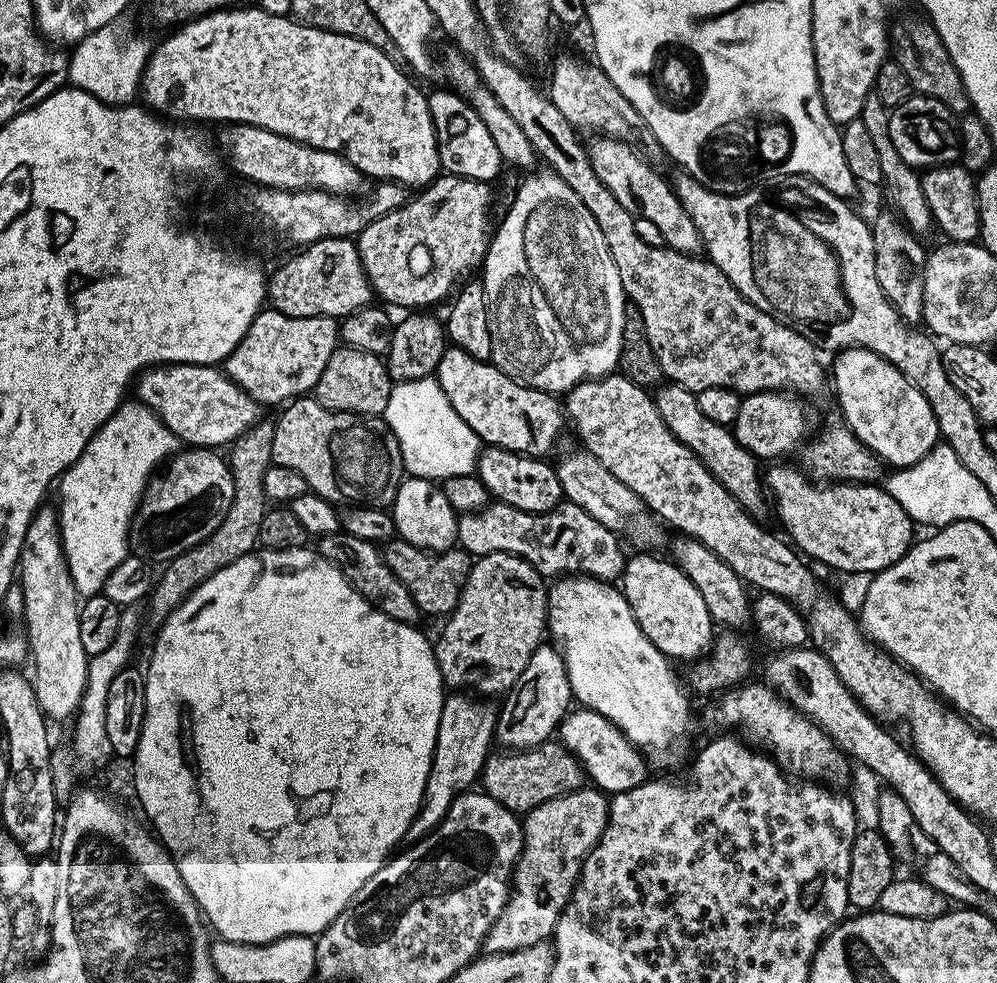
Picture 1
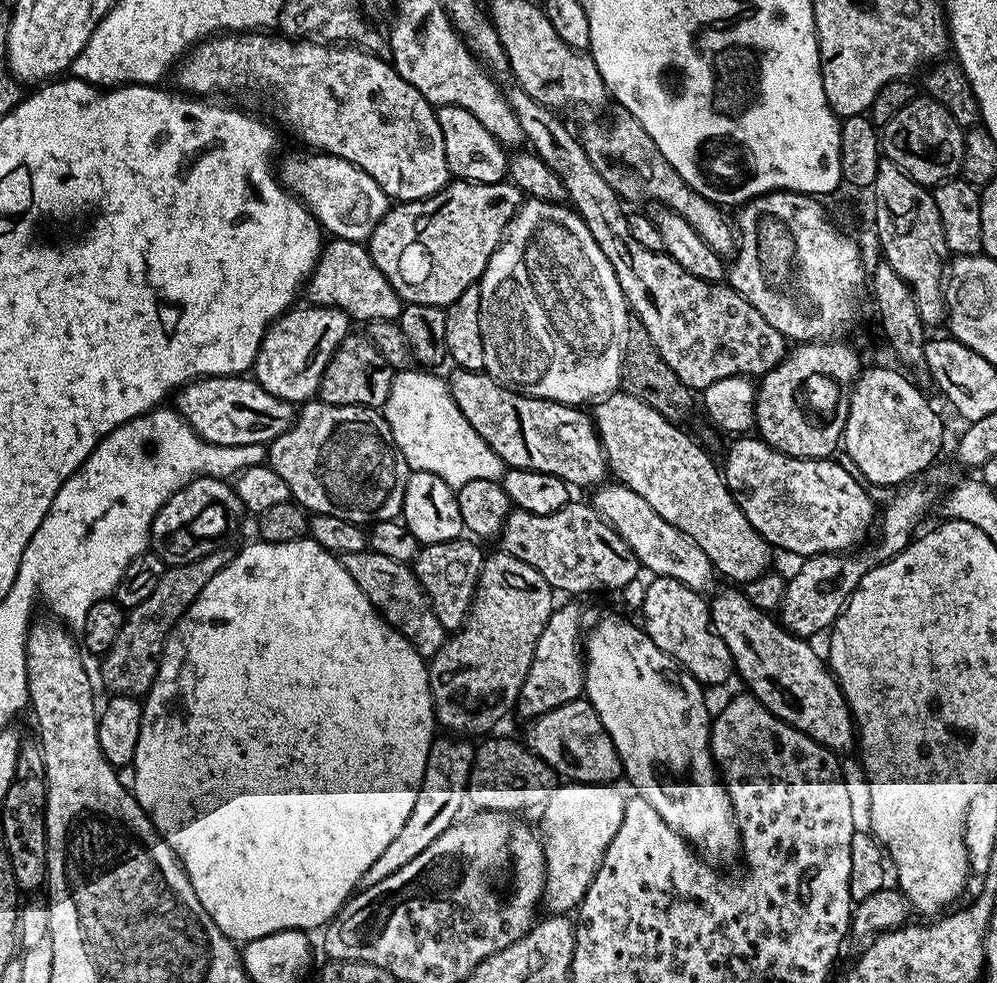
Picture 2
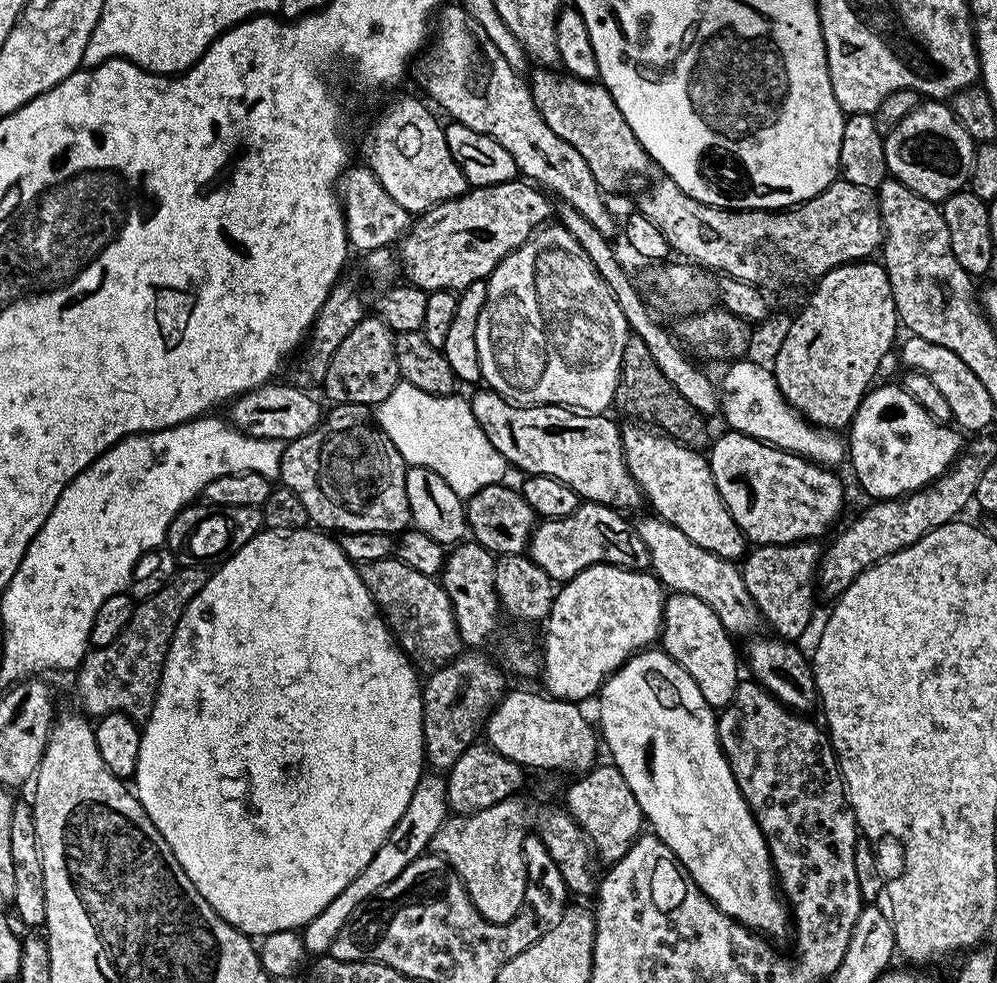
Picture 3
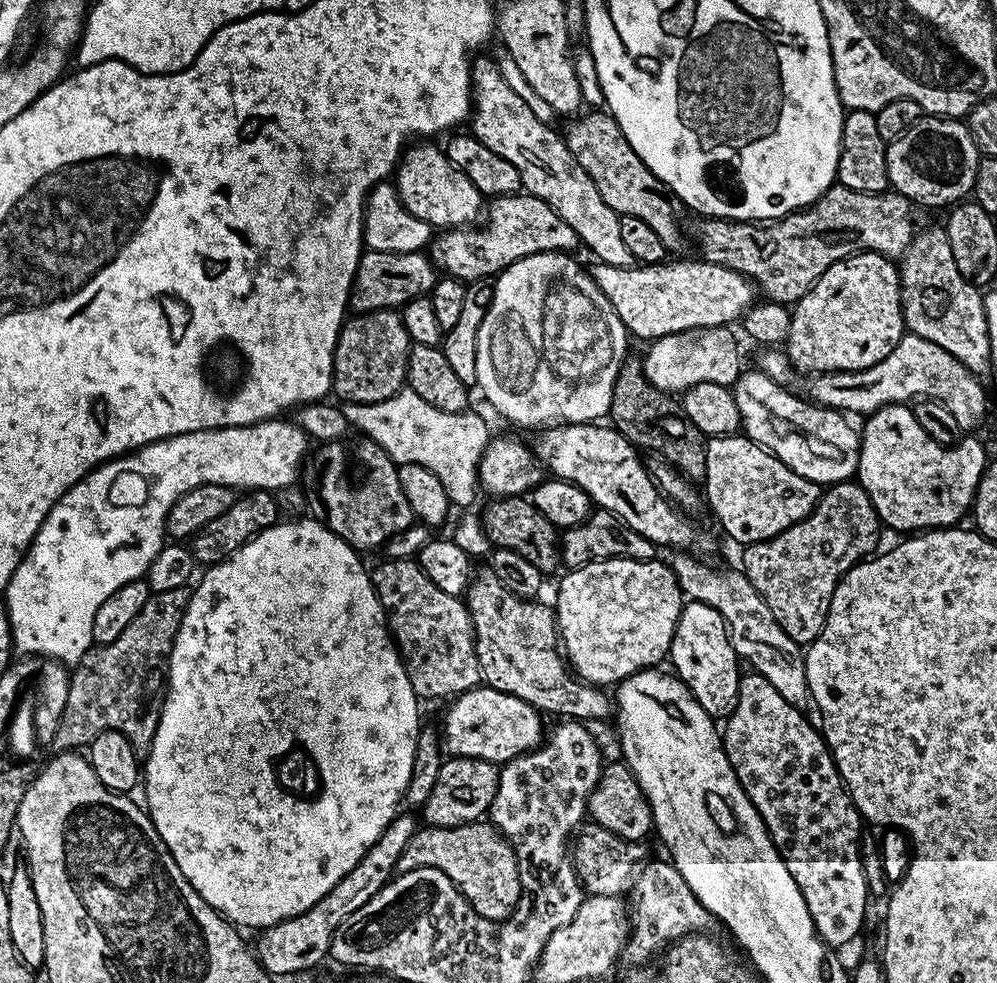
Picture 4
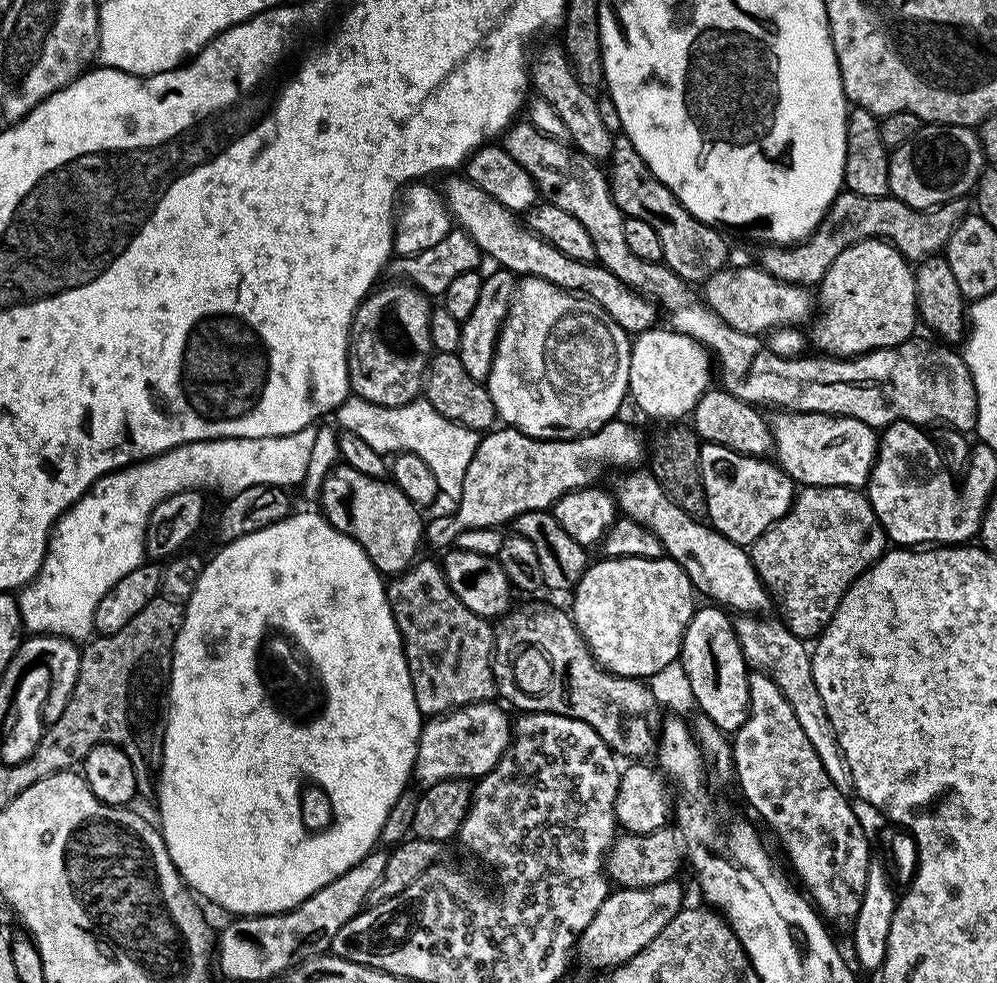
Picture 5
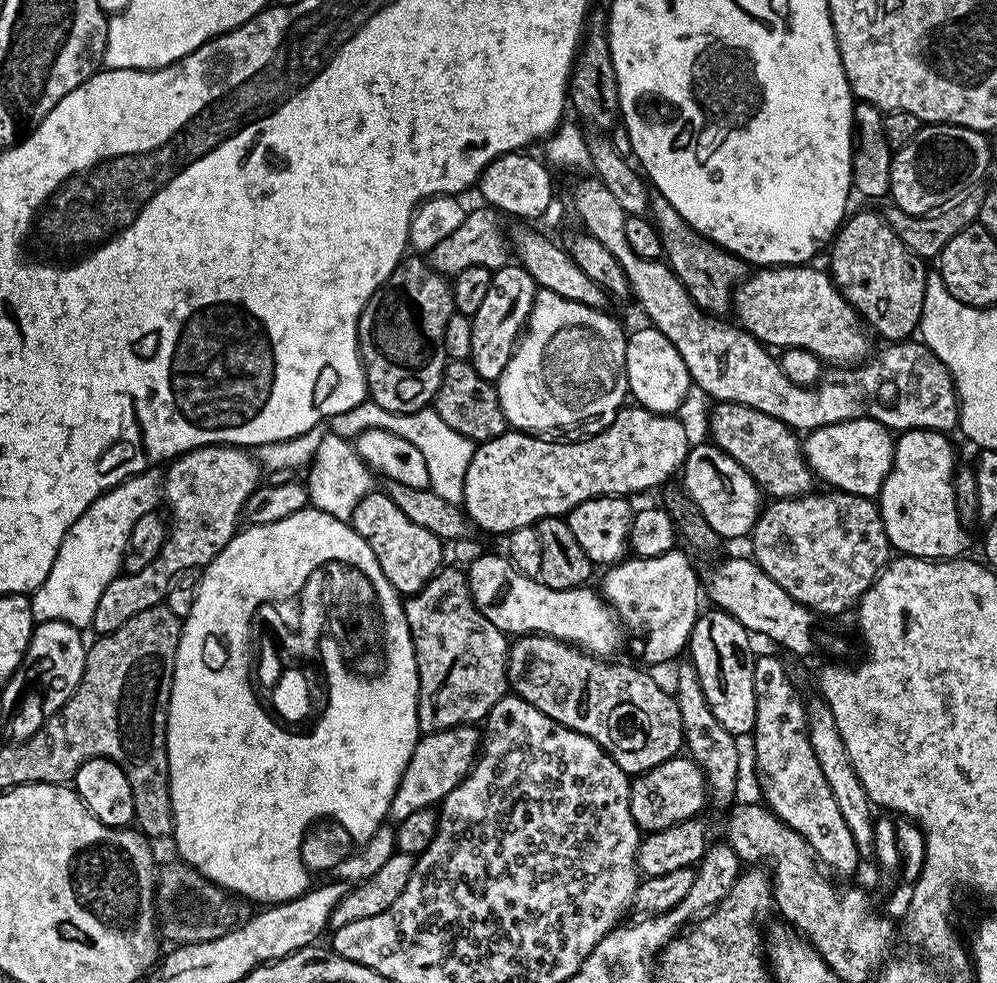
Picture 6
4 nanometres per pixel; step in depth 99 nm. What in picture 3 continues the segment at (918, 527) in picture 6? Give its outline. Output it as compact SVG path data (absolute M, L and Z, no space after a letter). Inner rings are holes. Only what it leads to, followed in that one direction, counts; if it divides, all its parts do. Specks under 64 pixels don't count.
M899 383L879 384L865 392L852 419L852 437L847 437L846 448L850 453L850 460L852 456L852 468L856 471L857 482L872 498L895 500L897 496L906 496L926 487L947 472L962 451L962 440L960 444L961 433L955 427L926 414L926 410L922 410L922 406L918 406L918 402L914 402L914 398L910 398L910 394L906 394L906 390Z

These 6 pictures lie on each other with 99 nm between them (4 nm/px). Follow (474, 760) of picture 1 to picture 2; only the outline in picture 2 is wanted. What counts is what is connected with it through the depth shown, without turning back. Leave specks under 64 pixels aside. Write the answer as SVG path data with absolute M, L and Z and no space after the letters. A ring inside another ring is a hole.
M464 738L440 739L433 739L430 746L430 754L426 758L426 770L422 774L422 782L418 786L418 798L414 798L414 810L410 810L410 818L406 818L401 832L390 841L390 846L382 850L382 858L378 858L378 862L374 862L374 866L370 866L366 874L362 874L360 888L369 888L382 882L382 878L390 878L390 874L398 874L402 866L407 866L411 860L417 858L426 846L430 846L464 812L462 810L466 808L468 779L476 750Z

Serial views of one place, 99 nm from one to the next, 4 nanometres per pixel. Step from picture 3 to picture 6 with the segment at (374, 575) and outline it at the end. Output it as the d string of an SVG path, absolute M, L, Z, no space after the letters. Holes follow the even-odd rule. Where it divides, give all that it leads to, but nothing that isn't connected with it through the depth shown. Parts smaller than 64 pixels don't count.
M441 567L422 590L403 601L404 614L410 630L410 648L418 666L418 694L416 713L421 733L441 732L463 724L479 725L488 711L509 691L508 645L509 637L490 618L486 618L474 606L468 589L467 575L459 567Z

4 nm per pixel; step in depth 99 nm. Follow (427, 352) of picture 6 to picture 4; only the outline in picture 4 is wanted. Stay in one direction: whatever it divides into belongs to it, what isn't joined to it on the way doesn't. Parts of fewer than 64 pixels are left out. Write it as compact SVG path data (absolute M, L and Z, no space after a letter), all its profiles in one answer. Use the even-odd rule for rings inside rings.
M379 308L373 312L352 314L345 319L334 350L332 392L341 396L341 401L350 404L377 404L390 398L405 387L408 379L408 356L412 352L412 339L404 325L404 317L391 308Z

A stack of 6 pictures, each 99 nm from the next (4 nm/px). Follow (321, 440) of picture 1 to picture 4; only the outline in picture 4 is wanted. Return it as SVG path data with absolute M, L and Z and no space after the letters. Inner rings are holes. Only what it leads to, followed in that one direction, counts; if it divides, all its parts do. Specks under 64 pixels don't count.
M356 438L353 444L329 440L307 457L302 484L311 495L311 515L357 550L383 549L386 541L414 522L412 507L402 490L400 469L373 440Z

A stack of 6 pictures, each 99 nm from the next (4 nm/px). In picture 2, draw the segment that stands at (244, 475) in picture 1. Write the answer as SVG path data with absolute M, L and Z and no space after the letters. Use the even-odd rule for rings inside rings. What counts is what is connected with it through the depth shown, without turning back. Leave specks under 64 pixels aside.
M225 546L194 562L165 567L158 587L143 602L138 602L138 606L127 609L122 630L118 633L118 638L114 638L114 646L110 646L110 650L103 653L101 659L104 661L100 664L100 676L109 688L109 693L140 698L151 690L168 635L198 598L198 594L206 590L206 582L210 582L218 570L226 567L233 555L233 549Z

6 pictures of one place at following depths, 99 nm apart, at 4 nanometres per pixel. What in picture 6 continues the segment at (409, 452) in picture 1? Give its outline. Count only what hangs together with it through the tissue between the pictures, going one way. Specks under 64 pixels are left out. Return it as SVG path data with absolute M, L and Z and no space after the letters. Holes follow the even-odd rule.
M365 402L350 410L342 410L342 414L334 414L330 417L330 432L348 441L355 441L356 437L366 430L384 430L390 434L398 434L398 438L406 438L406 442L418 446L422 458L426 458L426 470L430 470L428 487L434 494L446 498L446 502L463 505L464 483L474 444L462 434L458 434L458 430L446 426L446 422L442 422L442 418L436 413L435 407L429 406L417 412L402 414L382 410L382 406Z

